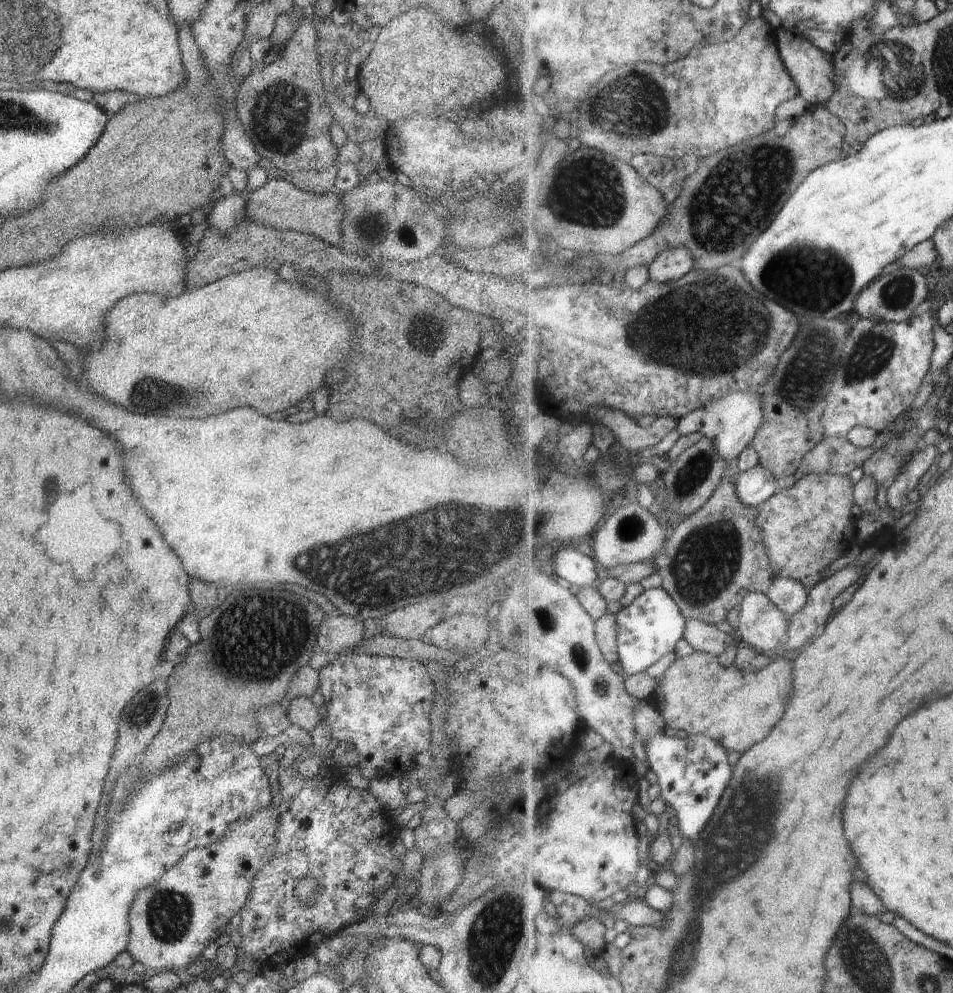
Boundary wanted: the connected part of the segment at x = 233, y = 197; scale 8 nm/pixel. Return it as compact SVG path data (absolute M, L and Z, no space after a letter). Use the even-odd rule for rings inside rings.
M234 191L226 197L218 197L207 209L207 222L220 234L239 227L246 217L245 191Z

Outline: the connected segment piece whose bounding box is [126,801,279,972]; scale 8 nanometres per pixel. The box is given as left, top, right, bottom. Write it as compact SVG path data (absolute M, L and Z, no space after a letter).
M273 801L266 808L260 808L258 812L250 814L250 818L242 823L236 822L229 826L228 832L224 834L222 840L204 846L188 850L186 854L178 860L178 864L168 870L160 882L156 882L152 888L140 890L130 906L128 916L128 926L130 935L126 951L132 956L135 963L142 964L145 969L151 968L154 971L174 971L191 967L192 962L202 954L206 944L214 938L214 934L226 926L238 912L244 908L250 888L252 887L254 876L262 870L268 862L272 862L274 852L276 852L276 836L274 832L278 830L278 802Z

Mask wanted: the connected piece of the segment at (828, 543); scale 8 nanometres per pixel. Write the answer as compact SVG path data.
M833 472L810 474L798 480L791 488L780 488L779 492L761 507L757 524L766 534L766 546L770 548L770 562L773 562L775 580L794 578L812 588L828 576L832 562L842 558L842 554L850 546L850 540L858 536L860 519L854 517L854 487L849 475Z

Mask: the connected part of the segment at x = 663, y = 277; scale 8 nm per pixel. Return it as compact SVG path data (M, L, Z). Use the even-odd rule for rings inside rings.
M688 248L669 249L649 267L650 280L658 283L675 282L694 270L694 254Z

